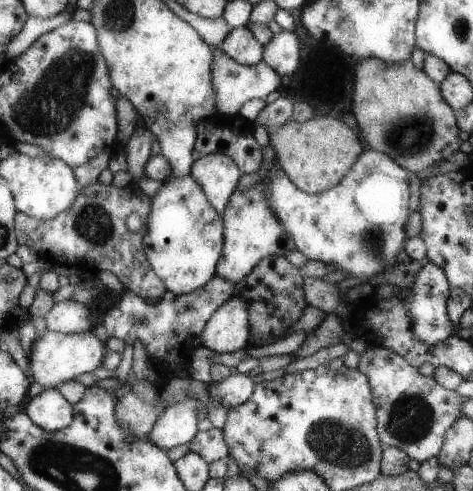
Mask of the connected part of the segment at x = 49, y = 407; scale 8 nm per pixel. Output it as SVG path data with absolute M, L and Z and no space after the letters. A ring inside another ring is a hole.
M43 388L41 393L29 399L25 408L29 419L49 433L67 427L76 414L76 408L57 391L57 388Z

